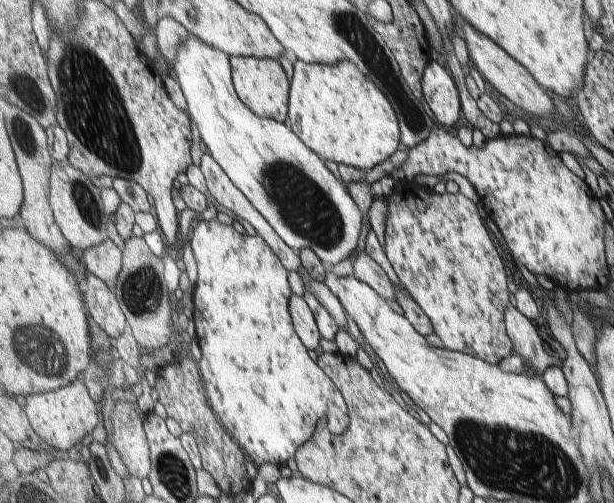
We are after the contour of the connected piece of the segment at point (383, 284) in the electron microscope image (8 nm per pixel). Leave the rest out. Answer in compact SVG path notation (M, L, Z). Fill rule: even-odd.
M356 251L349 261L353 263L353 275L359 280L369 283L381 296L387 300L397 302L398 294L393 280L387 276L387 272L377 264L365 251Z

